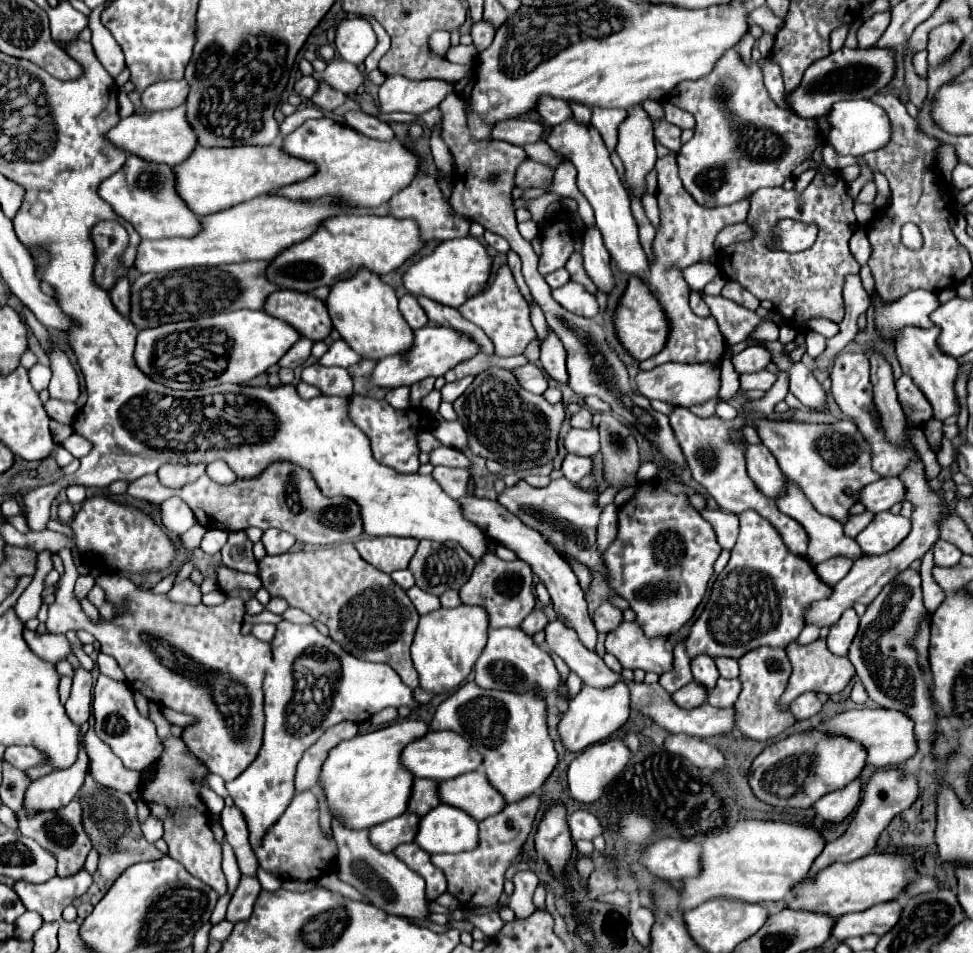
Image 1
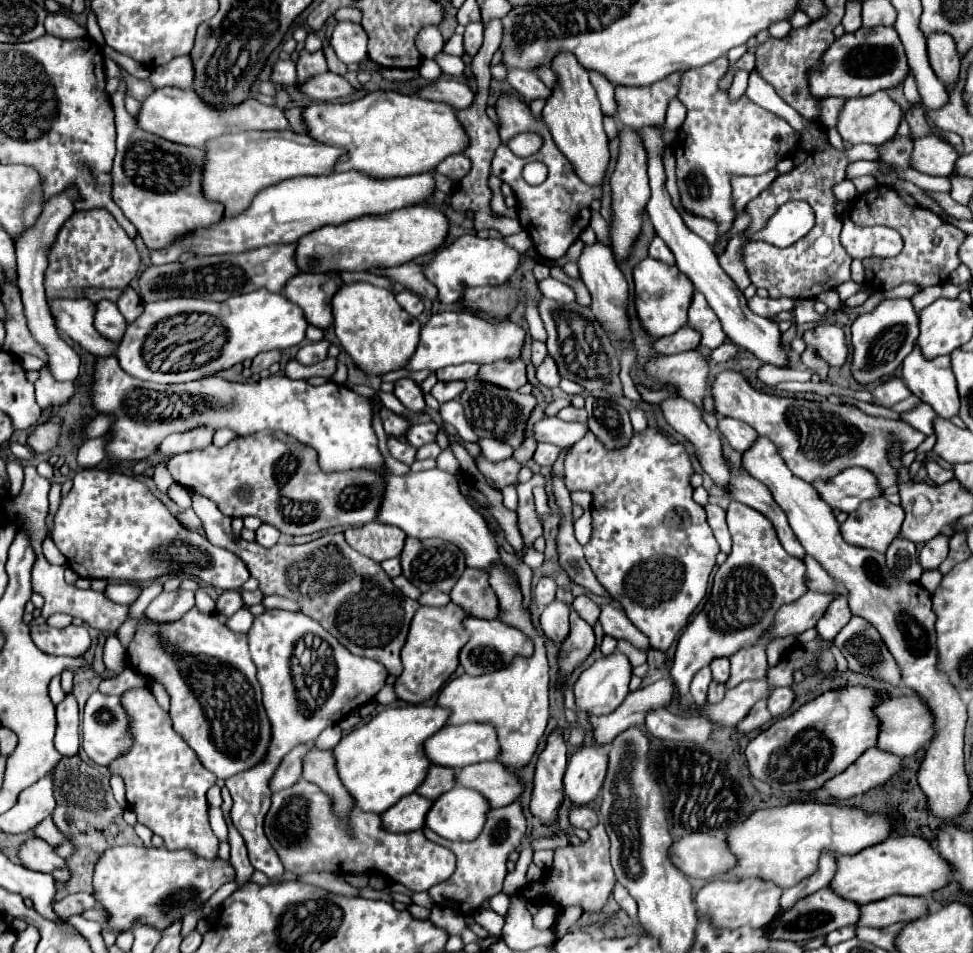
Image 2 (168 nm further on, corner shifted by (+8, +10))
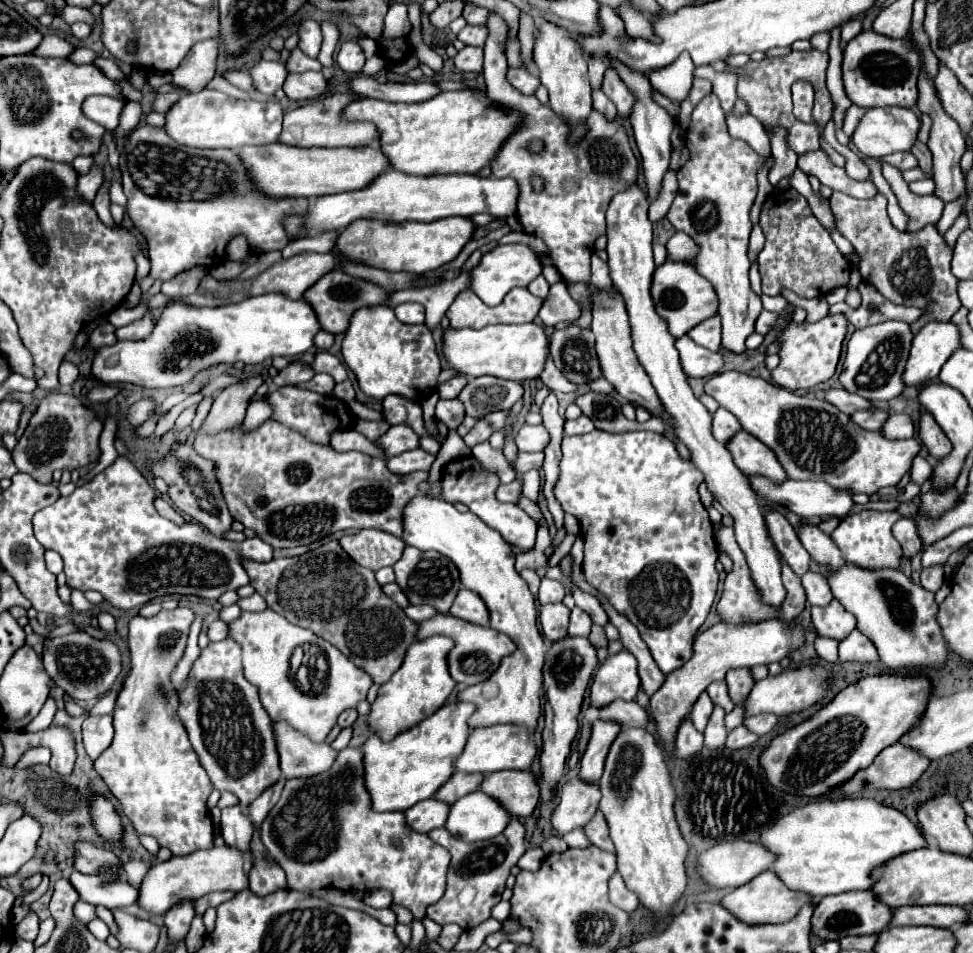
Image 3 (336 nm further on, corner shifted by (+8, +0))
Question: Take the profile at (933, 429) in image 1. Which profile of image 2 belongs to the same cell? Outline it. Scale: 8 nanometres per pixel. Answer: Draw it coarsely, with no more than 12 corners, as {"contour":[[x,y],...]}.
{"contour":[[736,371],[712,393],[720,415],[778,447],[806,483],[858,465],[896,485],[888,437],[926,439],[850,405],[754,391]]}

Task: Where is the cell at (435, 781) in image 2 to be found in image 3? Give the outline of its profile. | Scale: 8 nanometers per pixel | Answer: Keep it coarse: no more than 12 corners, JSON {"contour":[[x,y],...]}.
{"contour":[[458,771],[434,797],[454,803],[478,791],[484,773]]}

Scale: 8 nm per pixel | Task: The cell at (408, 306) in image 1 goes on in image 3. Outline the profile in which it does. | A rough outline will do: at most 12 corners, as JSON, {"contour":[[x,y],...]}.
{"contour":[[402,303],[394,313],[402,323],[424,323],[420,303]]}

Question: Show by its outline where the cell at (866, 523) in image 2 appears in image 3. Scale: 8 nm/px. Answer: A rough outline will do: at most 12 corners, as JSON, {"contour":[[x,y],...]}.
{"contour":[[862,511],[832,531],[844,561],[898,569],[898,511]]}

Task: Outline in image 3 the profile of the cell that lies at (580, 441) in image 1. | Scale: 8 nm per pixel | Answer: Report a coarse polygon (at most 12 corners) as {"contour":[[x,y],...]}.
{"contour":[[522,425],[518,451],[536,453],[548,443],[544,425]]}

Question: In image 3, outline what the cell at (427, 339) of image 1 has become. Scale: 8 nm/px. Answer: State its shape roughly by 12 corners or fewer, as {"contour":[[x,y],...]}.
{"contour":[[536,323],[448,329],[444,357],[468,377],[536,379],[550,337]]}

